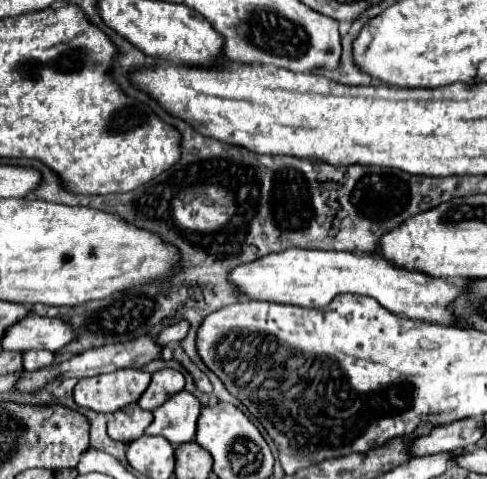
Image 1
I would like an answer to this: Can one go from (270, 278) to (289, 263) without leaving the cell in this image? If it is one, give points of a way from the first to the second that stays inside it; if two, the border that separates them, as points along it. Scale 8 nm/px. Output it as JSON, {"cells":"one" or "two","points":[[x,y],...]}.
{"cells":"one","points":[[272,278]]}

